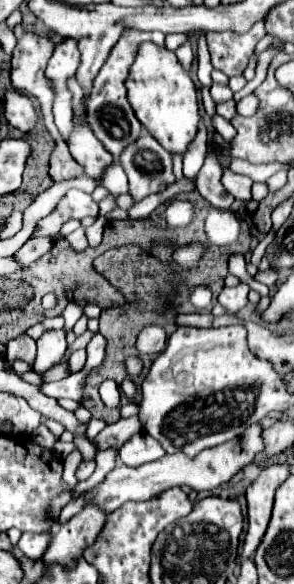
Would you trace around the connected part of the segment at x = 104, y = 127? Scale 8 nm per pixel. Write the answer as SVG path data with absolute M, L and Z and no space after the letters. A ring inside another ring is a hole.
M125 29L125 33L121 35L119 43L111 49L105 65L101 67L99 77L93 83L93 95L87 101L89 123L91 123L97 139L105 145L105 149L113 157L119 157L123 147L127 147L127 143L133 143L141 135L141 123L135 117L135 113L131 111L131 105L127 101L125 79L127 79L127 71L131 67L131 59L135 59L135 47L139 47L139 43L143 43L143 41L165 43L165 35L161 31L143 33L143 31L135 31L135 29Z

